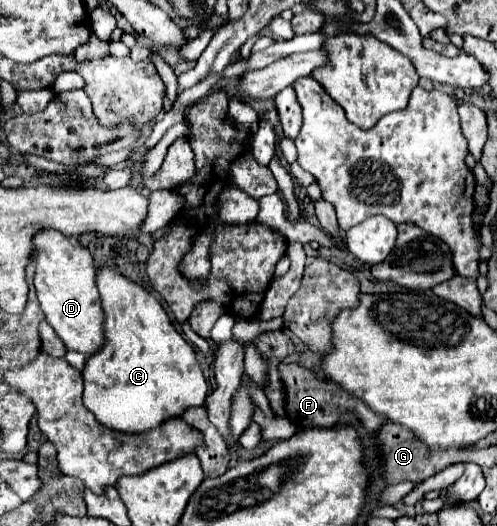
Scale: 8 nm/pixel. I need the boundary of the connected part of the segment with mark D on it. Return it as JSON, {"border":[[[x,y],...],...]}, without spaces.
{"border":[[[47,228],[33,236],[35,262],[35,290],[47,322],[65,342],[67,350],[91,356],[103,342],[103,310],[95,284],[95,264],[85,246],[77,238],[65,236],[59,230]]]}

